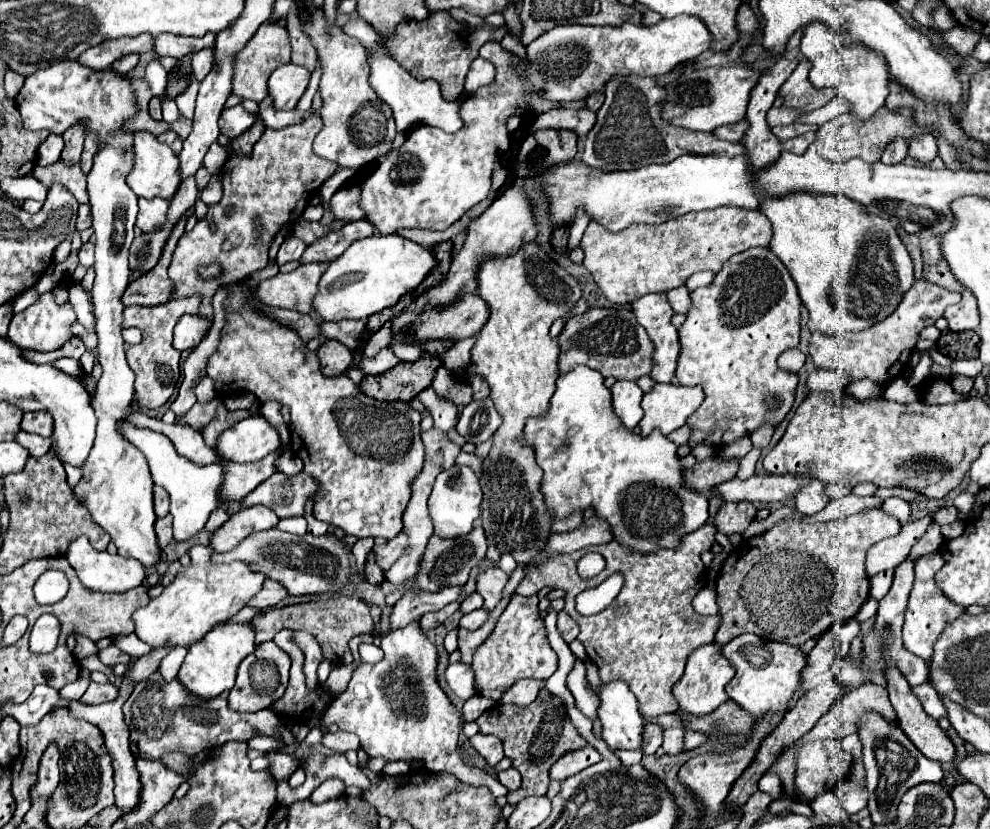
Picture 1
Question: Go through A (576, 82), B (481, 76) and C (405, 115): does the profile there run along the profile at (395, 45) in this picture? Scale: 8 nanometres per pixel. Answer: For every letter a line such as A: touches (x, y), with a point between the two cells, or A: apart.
A: touches (487, 42)
B: touches (467, 72)
C: touches (411, 74)

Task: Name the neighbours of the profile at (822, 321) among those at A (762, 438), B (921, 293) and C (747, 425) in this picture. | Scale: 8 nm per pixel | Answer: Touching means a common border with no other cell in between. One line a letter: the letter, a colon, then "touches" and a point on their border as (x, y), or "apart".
A: apart
B: touches (872, 324)
C: touches (789, 273)

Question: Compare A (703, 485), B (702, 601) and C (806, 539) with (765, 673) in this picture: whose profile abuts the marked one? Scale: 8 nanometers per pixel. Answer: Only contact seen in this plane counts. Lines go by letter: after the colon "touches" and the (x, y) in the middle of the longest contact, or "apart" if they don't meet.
A: apart
B: apart
C: touches (761, 638)

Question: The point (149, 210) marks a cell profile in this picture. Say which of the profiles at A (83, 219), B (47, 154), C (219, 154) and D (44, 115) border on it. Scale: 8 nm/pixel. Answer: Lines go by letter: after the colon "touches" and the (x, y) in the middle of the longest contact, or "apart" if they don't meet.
A: apart
B: apart
C: apart
D: touches (137, 211)

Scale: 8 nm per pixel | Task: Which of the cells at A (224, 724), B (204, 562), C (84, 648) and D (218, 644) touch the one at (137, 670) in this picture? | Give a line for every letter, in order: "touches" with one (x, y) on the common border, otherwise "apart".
A: touches (145, 679)
B: touches (161, 647)
C: apart
D: apart

